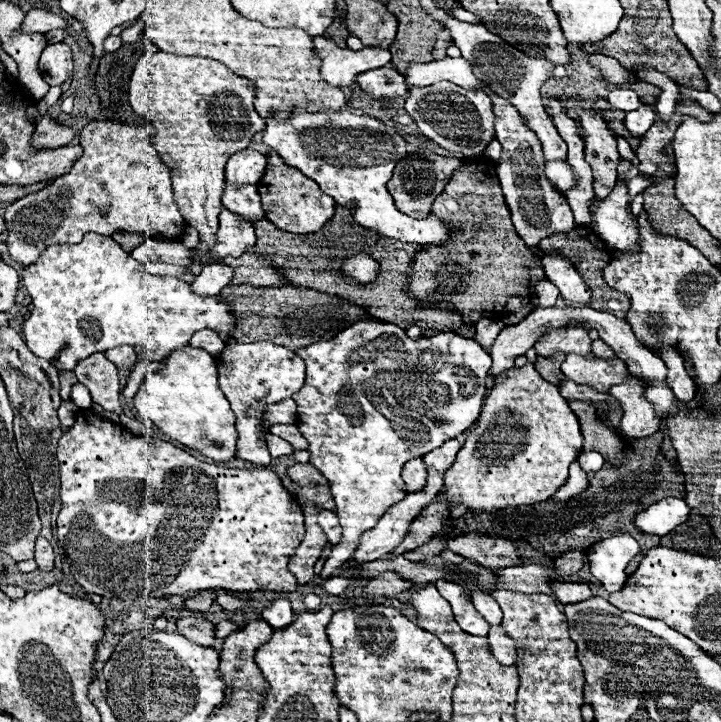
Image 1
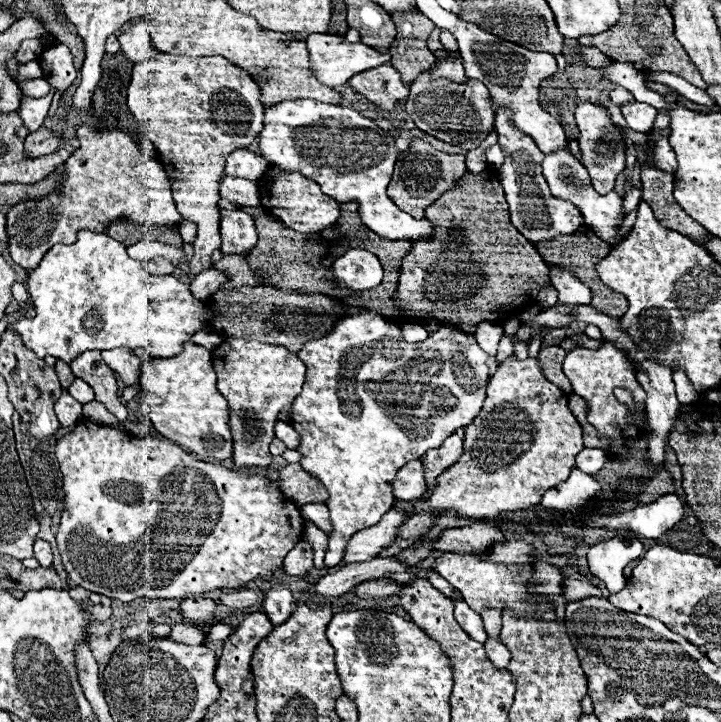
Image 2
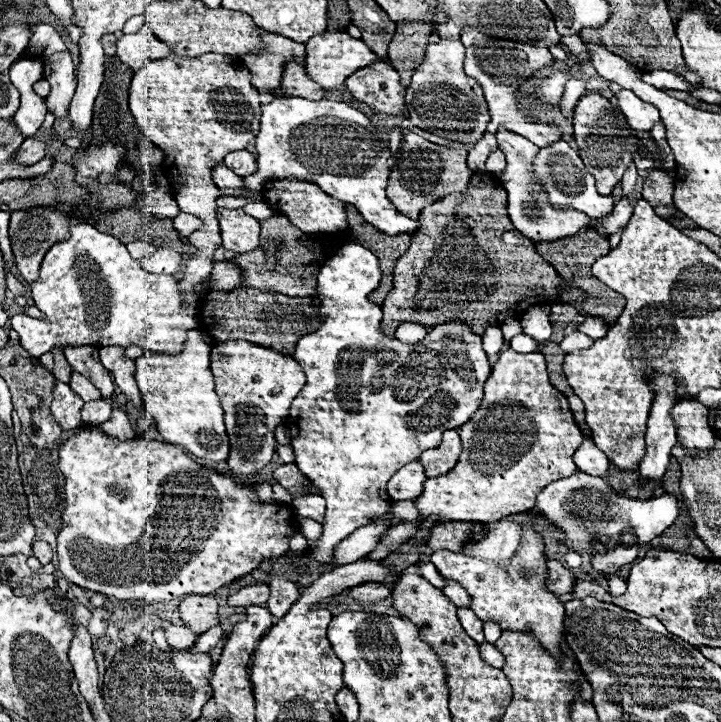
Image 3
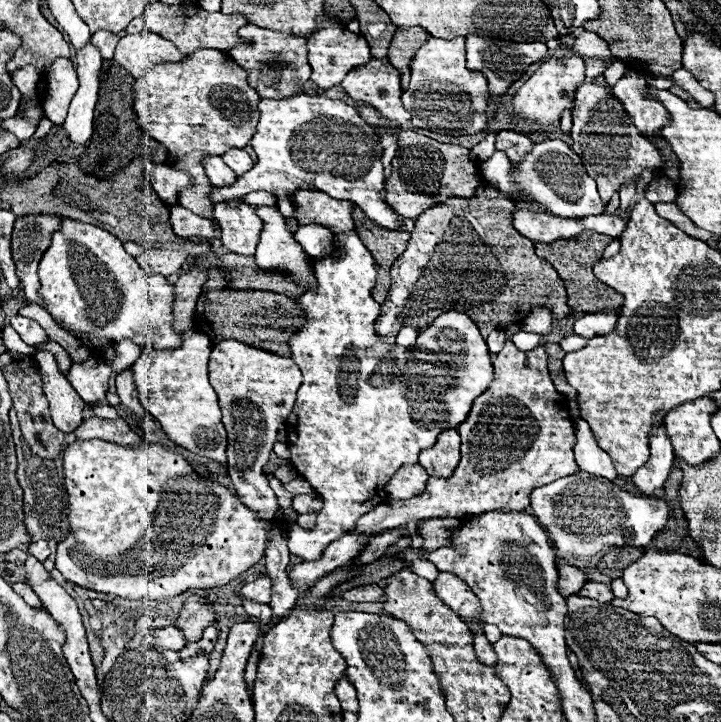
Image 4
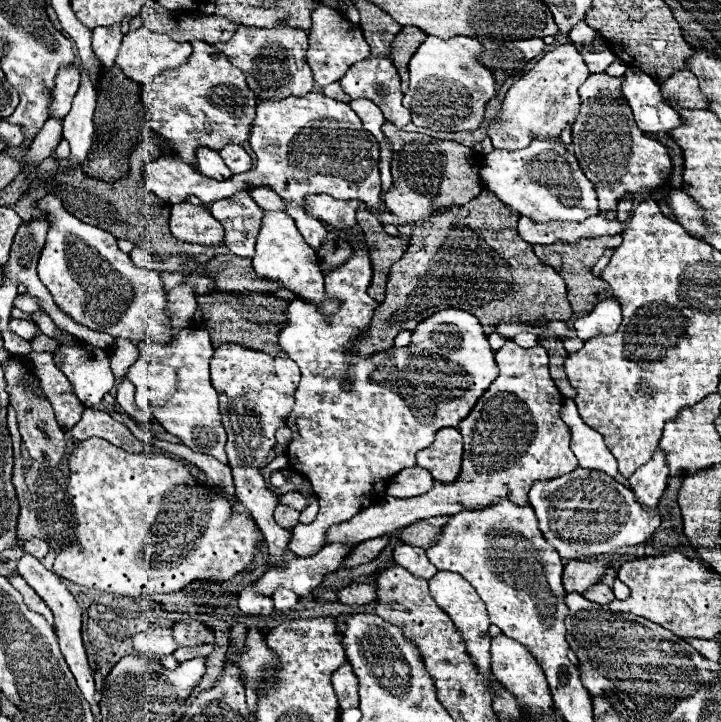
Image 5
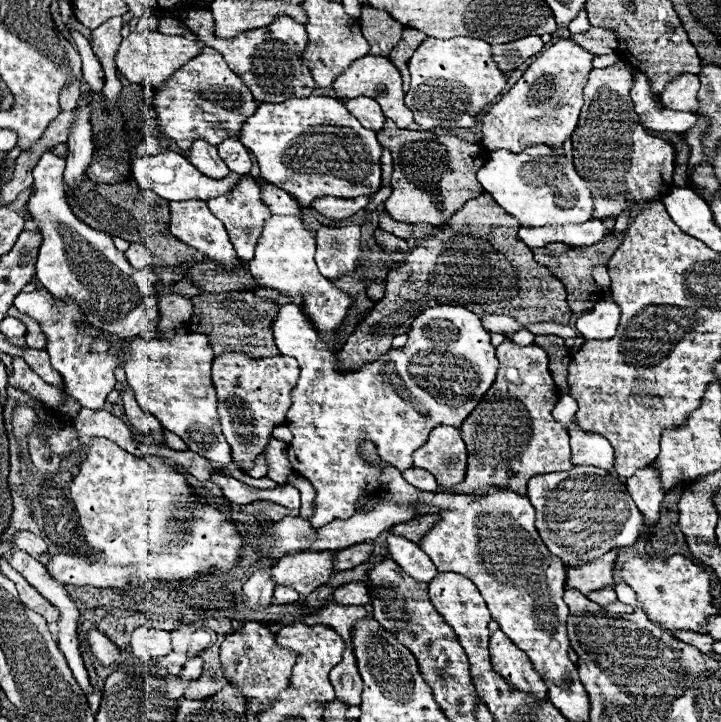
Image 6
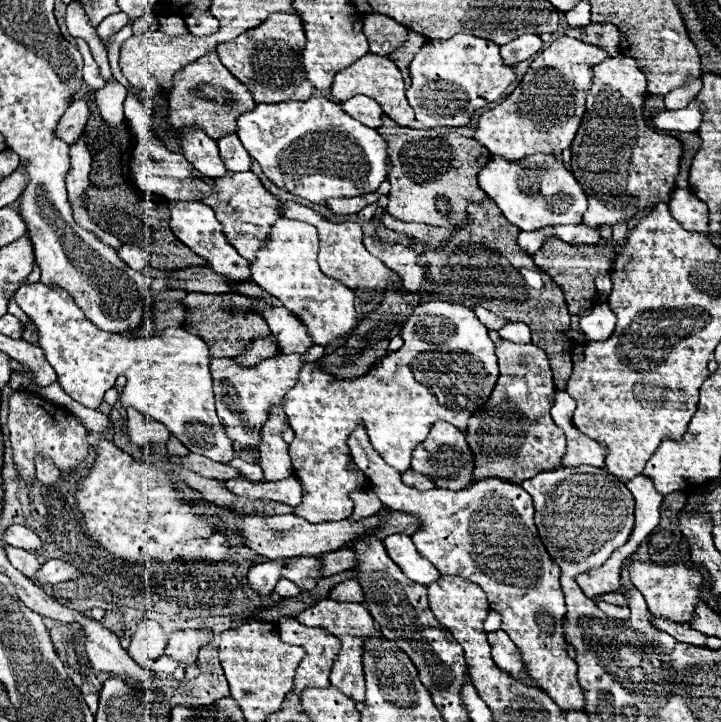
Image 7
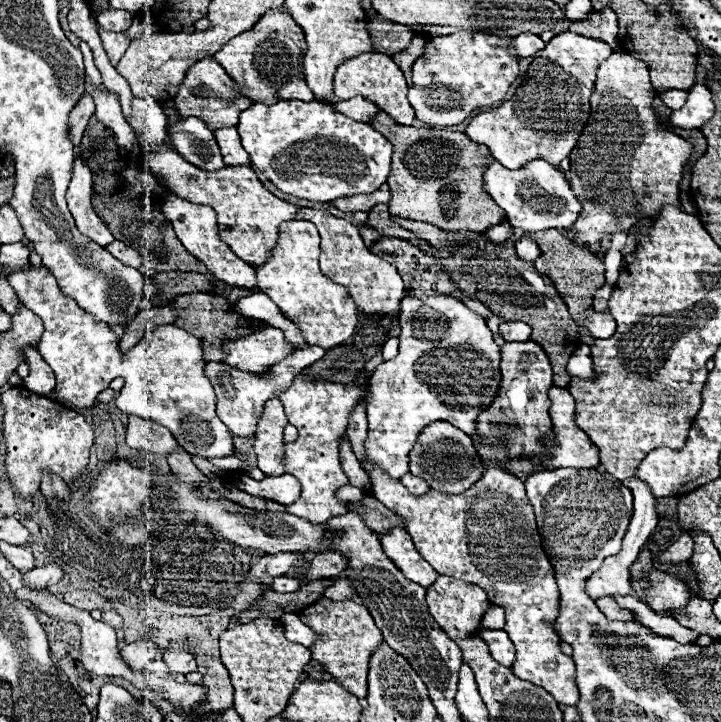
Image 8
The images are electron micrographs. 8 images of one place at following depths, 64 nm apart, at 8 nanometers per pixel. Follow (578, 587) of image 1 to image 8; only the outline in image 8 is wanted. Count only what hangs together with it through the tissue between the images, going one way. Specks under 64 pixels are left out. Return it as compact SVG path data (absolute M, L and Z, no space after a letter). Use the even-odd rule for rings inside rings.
M614 596L614 600L618 602L620 608L626 608L634 614L636 620L640 620L644 626L652 628L656 634L662 636L670 636L674 640L678 640L680 644L694 644L700 634L692 632L690 628L684 628L682 624L678 624L678 620L674 620L672 616L660 616L656 612L652 612L644 602L640 602L636 596Z

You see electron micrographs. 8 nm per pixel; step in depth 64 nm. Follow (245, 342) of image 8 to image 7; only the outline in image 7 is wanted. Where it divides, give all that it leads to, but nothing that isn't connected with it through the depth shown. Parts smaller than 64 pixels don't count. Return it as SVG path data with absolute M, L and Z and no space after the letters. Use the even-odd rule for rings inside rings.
M268 336L264 340L254 340L252 346L246 350L246 354L236 356L234 360L238 360L244 366L252 366L252 364L260 364L260 360L266 360L276 354L278 354L278 344L276 344L274 336Z

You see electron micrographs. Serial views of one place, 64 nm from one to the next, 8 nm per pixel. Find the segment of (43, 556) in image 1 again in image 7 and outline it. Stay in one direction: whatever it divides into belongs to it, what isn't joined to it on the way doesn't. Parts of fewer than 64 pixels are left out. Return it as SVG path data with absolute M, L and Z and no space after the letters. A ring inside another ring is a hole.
M10 526L8 532L4 534L4 542L16 548L24 548L28 552L36 552L38 548L42 548L40 538L26 526Z

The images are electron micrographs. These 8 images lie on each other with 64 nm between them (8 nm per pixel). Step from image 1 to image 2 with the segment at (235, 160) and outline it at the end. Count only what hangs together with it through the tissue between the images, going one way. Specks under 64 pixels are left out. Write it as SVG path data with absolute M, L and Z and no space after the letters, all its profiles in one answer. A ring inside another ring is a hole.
M236 150L226 158L224 172L232 178L246 178L246 180L258 180L266 172L266 160L254 152Z

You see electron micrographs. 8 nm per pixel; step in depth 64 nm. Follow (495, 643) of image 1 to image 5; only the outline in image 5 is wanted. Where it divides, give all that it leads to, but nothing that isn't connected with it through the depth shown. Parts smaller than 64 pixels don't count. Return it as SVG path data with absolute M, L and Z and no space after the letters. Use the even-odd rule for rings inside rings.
M438 572L430 580L430 592L432 592L432 598L438 602L438 606L448 616L452 616L454 624L458 626L458 630L466 638L468 654L472 656L472 660L476 662L476 666L480 668L480 672L490 674L490 636L488 636L490 622L488 622L488 614L486 614L484 602L476 594L476 590L460 574L454 574L454 572Z

